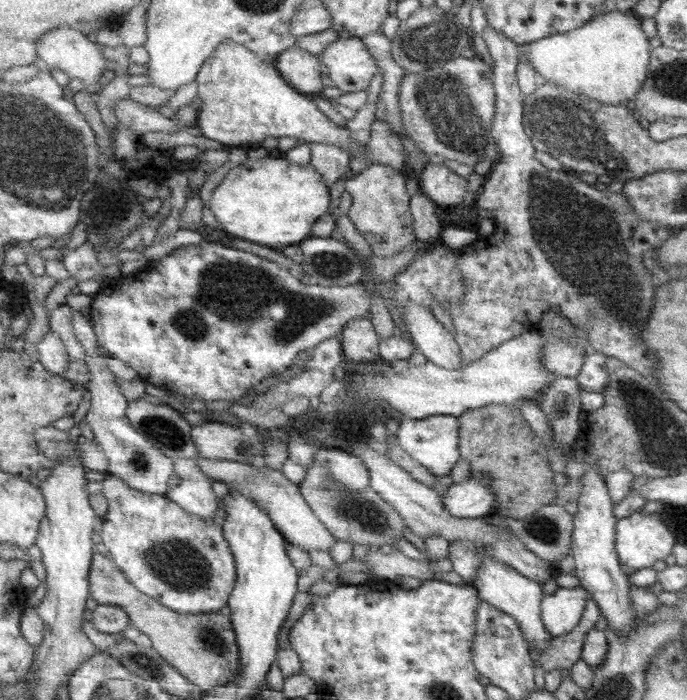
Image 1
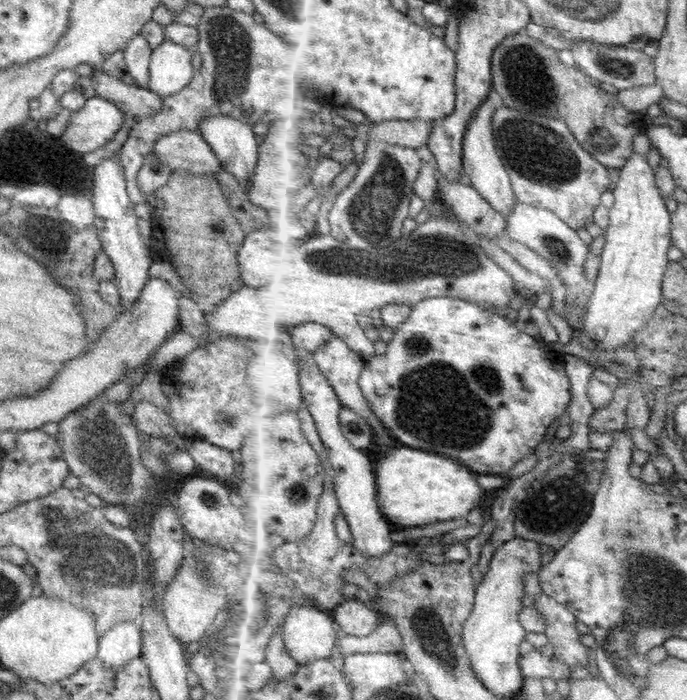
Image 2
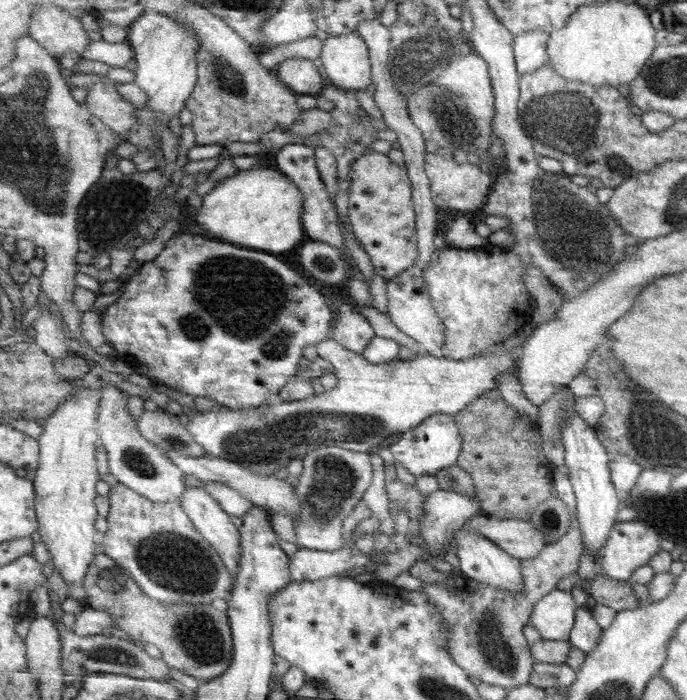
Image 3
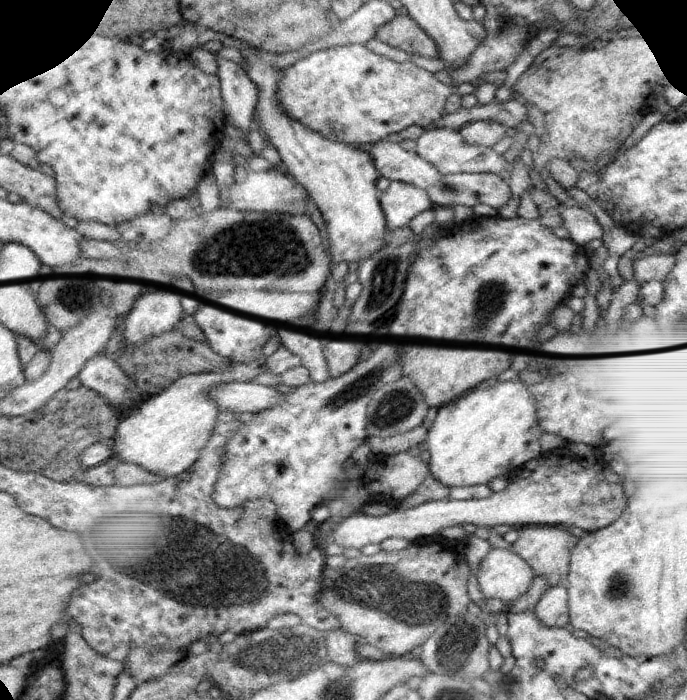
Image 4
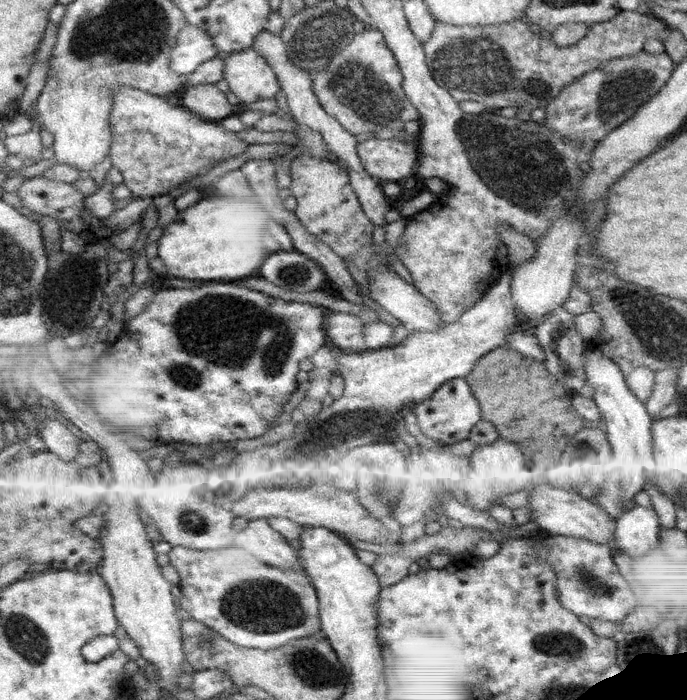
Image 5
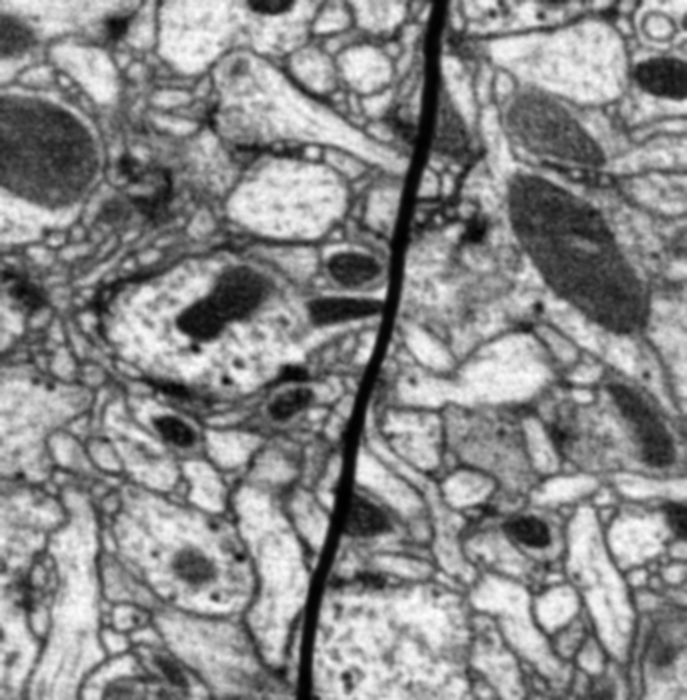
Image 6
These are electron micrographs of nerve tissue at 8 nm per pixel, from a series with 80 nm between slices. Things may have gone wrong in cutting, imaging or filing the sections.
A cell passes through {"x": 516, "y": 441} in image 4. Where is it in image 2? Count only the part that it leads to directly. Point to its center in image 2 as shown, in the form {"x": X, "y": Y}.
{"x": 412, "y": 488}

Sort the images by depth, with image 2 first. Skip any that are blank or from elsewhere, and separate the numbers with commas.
2, 3, 5, 1, 6, 4

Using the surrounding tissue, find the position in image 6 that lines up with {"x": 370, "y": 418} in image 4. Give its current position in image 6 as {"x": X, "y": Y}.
{"x": 383, "y": 275}

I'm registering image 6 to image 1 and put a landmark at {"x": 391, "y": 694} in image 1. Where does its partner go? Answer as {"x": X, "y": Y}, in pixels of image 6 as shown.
{"x": 371, "y": 690}

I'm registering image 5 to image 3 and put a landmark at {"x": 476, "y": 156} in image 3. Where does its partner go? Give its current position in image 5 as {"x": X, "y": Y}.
{"x": 400, "y": 124}

